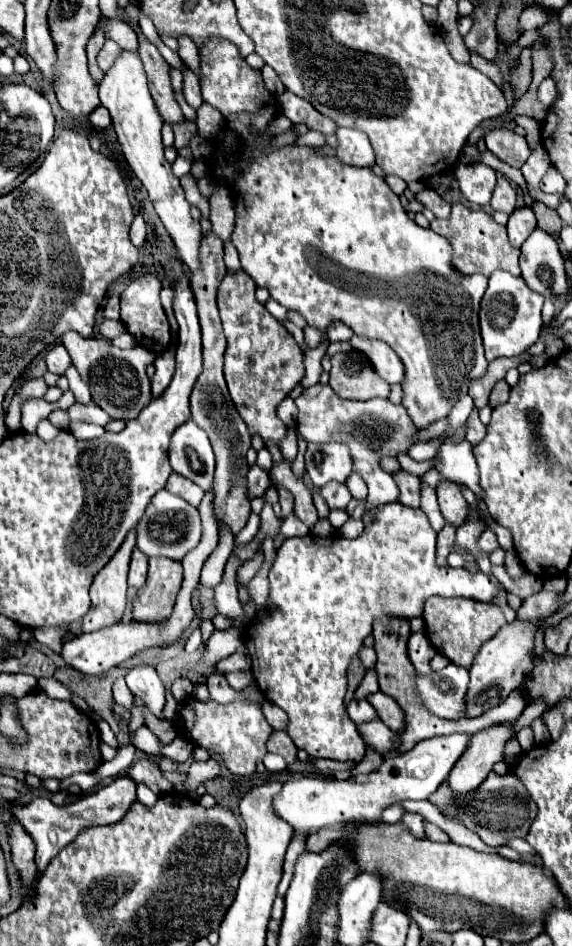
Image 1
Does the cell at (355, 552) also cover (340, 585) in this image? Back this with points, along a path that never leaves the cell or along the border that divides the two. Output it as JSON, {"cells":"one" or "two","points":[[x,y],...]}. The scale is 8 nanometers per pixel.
{"cells":"one","points":[[363,570]]}

